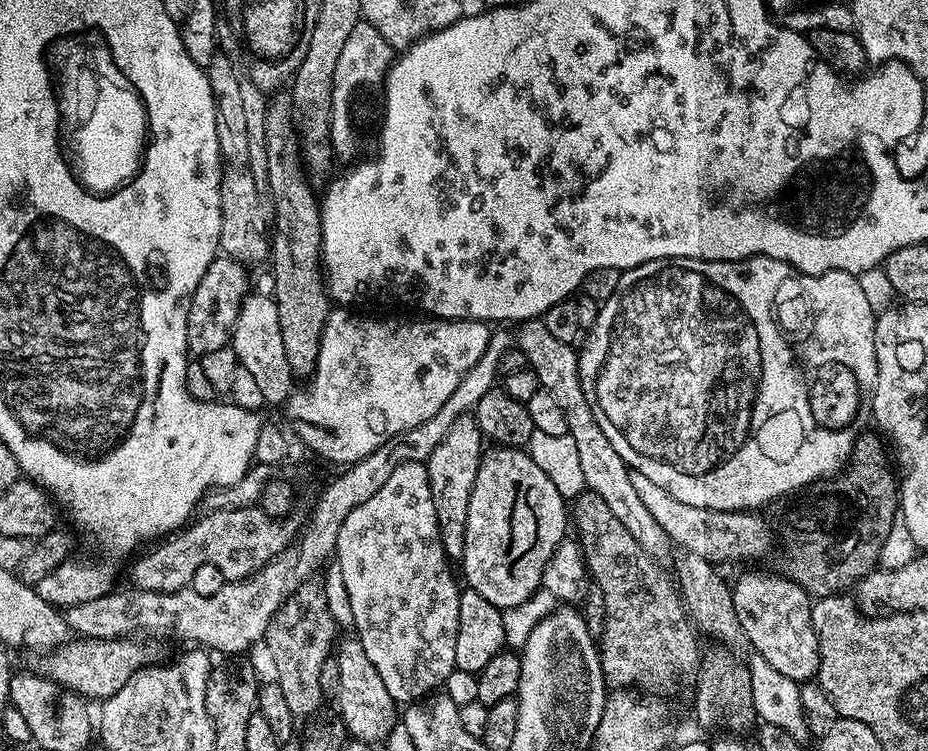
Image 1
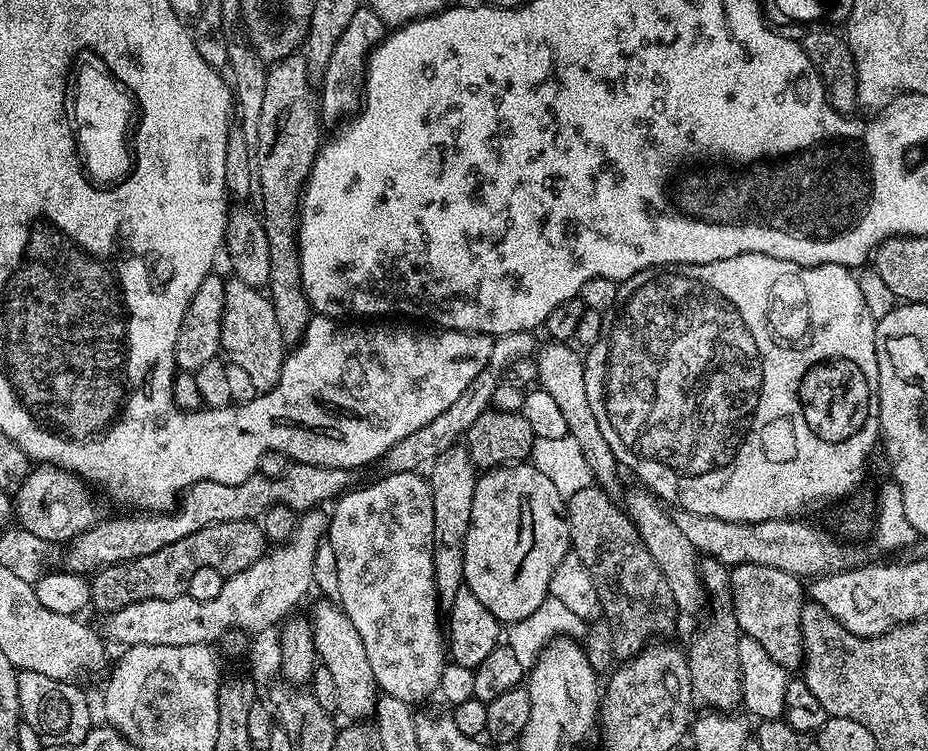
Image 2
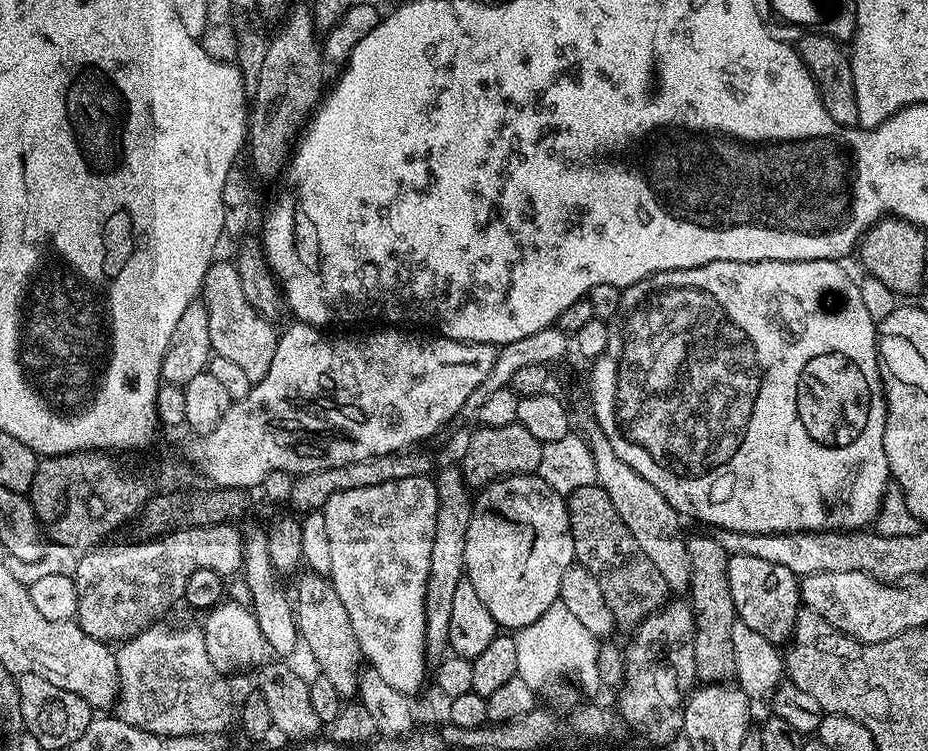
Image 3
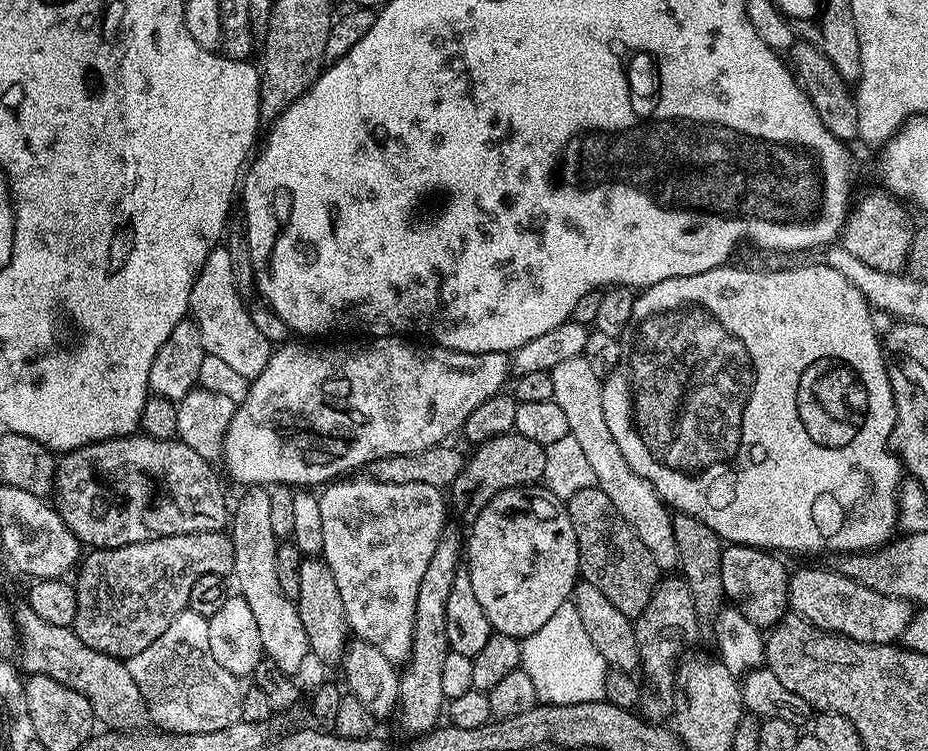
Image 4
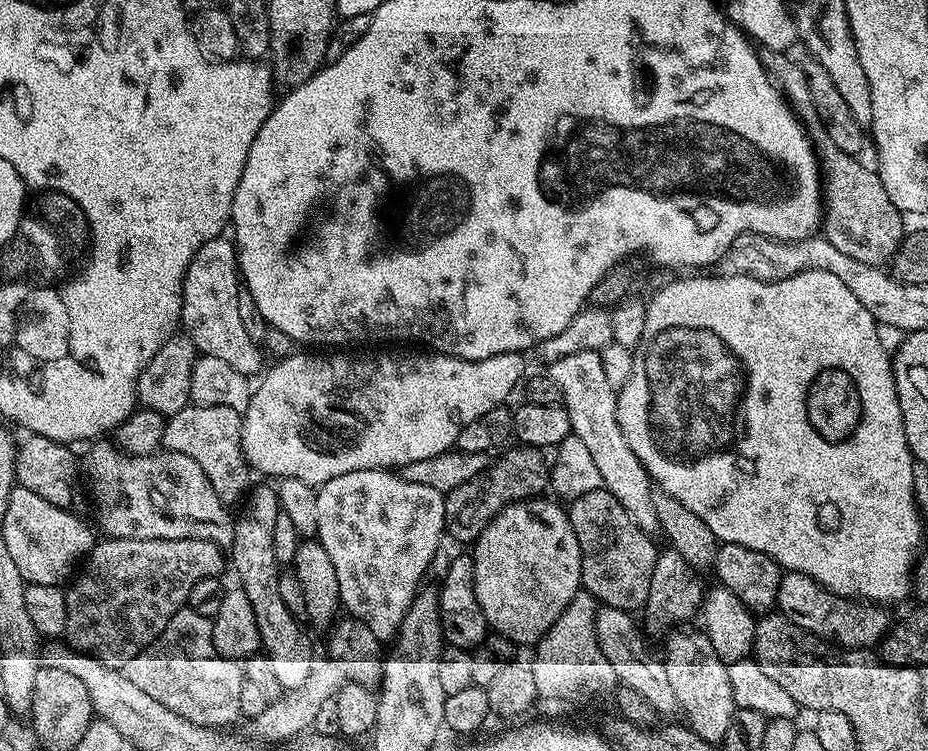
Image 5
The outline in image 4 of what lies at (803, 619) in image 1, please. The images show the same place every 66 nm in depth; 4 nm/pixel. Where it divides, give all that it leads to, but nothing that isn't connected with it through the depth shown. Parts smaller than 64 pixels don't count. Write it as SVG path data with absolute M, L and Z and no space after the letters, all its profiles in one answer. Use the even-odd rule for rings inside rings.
M728 544L722 554L722 586L724 595L754 626L761 630L771 628L789 611L788 606L788 578L789 569L784 569L784 564L779 555L762 548L751 548L745 544Z

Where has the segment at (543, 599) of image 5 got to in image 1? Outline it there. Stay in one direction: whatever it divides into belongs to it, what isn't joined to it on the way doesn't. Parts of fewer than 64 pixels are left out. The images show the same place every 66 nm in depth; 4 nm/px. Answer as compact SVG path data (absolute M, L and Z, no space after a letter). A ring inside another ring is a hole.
M489 447L488 452L485 451L480 458L478 472L474 478L474 486L470 490L470 511L466 513L466 546L464 547L464 558L462 567L464 567L464 576L462 572L462 580L467 587L474 589L478 594L482 594L482 598L486 598L486 602L490 602L498 609L513 608L522 602L529 600L532 595L541 591L542 570L546 566L546 562L550 560L554 554L556 547L566 539L566 533L570 528L570 512L566 507L566 499L559 493L558 487L554 486L550 478L542 472L541 467L528 456L527 451L521 450L519 447Z

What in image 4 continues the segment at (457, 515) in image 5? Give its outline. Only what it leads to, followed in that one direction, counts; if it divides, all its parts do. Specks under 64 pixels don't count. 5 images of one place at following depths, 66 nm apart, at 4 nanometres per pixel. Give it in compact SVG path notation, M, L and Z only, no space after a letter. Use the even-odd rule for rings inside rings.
M515 432L506 433L502 436L492 437L486 442L479 443L473 450L473 456L469 455L464 461L464 469L454 478L450 487L450 508L457 512L465 522L475 520L476 516L494 498L494 494L502 494L502 490L507 488L527 488L536 486L544 479L546 470L545 445L533 442L530 438L524 438Z

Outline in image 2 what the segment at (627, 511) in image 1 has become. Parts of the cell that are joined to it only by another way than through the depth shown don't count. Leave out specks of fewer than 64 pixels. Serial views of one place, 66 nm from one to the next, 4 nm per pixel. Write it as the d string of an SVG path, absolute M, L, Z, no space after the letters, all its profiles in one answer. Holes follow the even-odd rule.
M548 342L535 353L539 374L539 387L554 398L554 402L561 408L566 418L568 435L578 440L578 444L585 454L589 468L597 477L604 476L618 468L616 456L610 450L606 438L602 438L602 430L598 426L598 418L594 418L594 410L590 410L590 398L586 398L586 378L584 377L584 356L576 353L571 343Z

